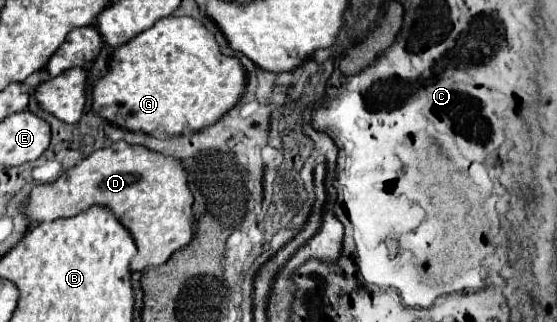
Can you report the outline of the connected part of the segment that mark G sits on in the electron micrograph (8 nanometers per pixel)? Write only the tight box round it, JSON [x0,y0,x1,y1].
[92,17,246,135]

